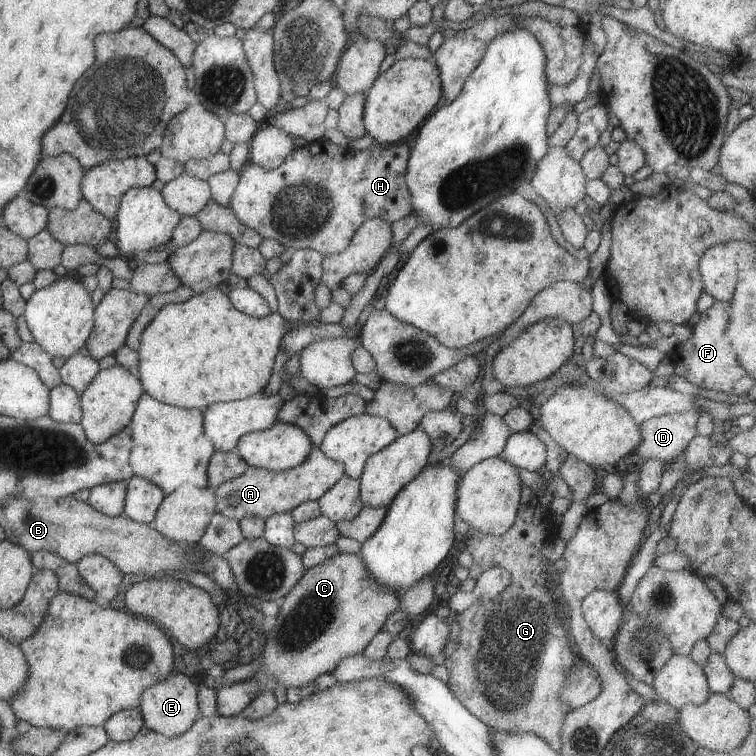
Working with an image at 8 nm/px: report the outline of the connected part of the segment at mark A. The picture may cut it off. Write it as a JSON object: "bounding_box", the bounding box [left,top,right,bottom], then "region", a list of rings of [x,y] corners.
{"bounding_box":[214,447,344,521],"region":[[[313,447],[306,459],[297,466],[282,471],[270,471],[248,467],[233,480],[214,487],[216,510],[219,514],[238,521],[243,517],[261,517],[290,511],[305,501],[317,501],[332,484],[344,475],[342,462],[327,458],[318,447]]]}

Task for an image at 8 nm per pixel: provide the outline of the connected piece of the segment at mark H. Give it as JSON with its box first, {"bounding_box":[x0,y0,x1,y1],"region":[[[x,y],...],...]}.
{"bounding_box":[228,140,412,256],"region":[[[323,140],[313,141],[295,147],[277,168],[267,170],[256,164],[247,166],[238,176],[228,207],[239,222],[264,239],[276,240],[291,250],[311,249],[324,256],[335,254],[349,244],[355,229],[366,220],[375,217],[391,224],[412,212],[410,192],[404,179],[409,151],[409,146],[400,143],[382,145],[372,142],[366,149],[356,151]]]}

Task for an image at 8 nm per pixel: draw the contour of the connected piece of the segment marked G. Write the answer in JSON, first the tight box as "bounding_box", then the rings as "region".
{"bounding_box":[443,497,573,752],"region":[[[534,497],[526,504],[519,504],[515,522],[503,534],[495,536],[474,531],[465,542],[473,562],[491,562],[507,569],[511,582],[493,598],[476,600],[463,612],[451,616],[460,626],[460,635],[456,642],[457,648],[443,661],[443,665],[448,670],[446,683],[449,690],[485,726],[493,731],[536,734],[558,752],[562,743],[560,728],[565,715],[571,710],[561,702],[560,690],[573,666],[573,654],[569,650],[567,632],[555,616],[551,592],[543,584],[545,576],[553,569],[553,563],[541,555],[541,548],[556,543],[558,538],[559,525],[554,515],[551,510],[543,509],[537,497]]]}

